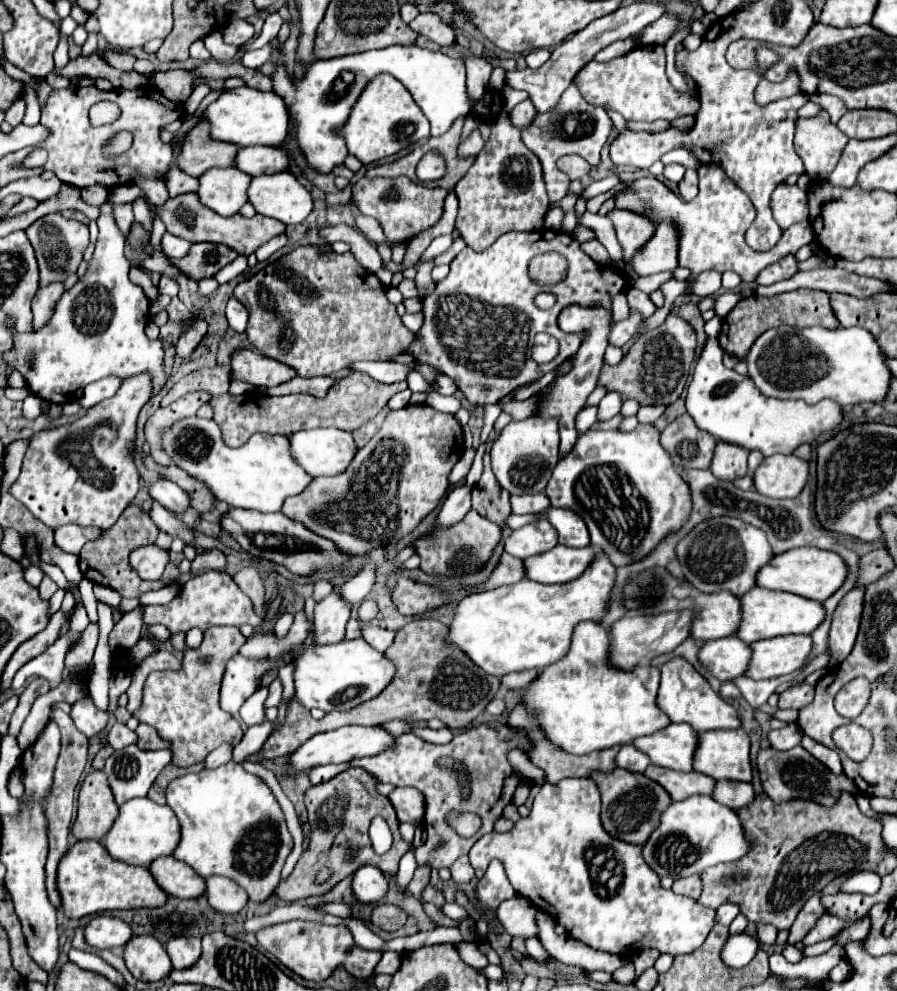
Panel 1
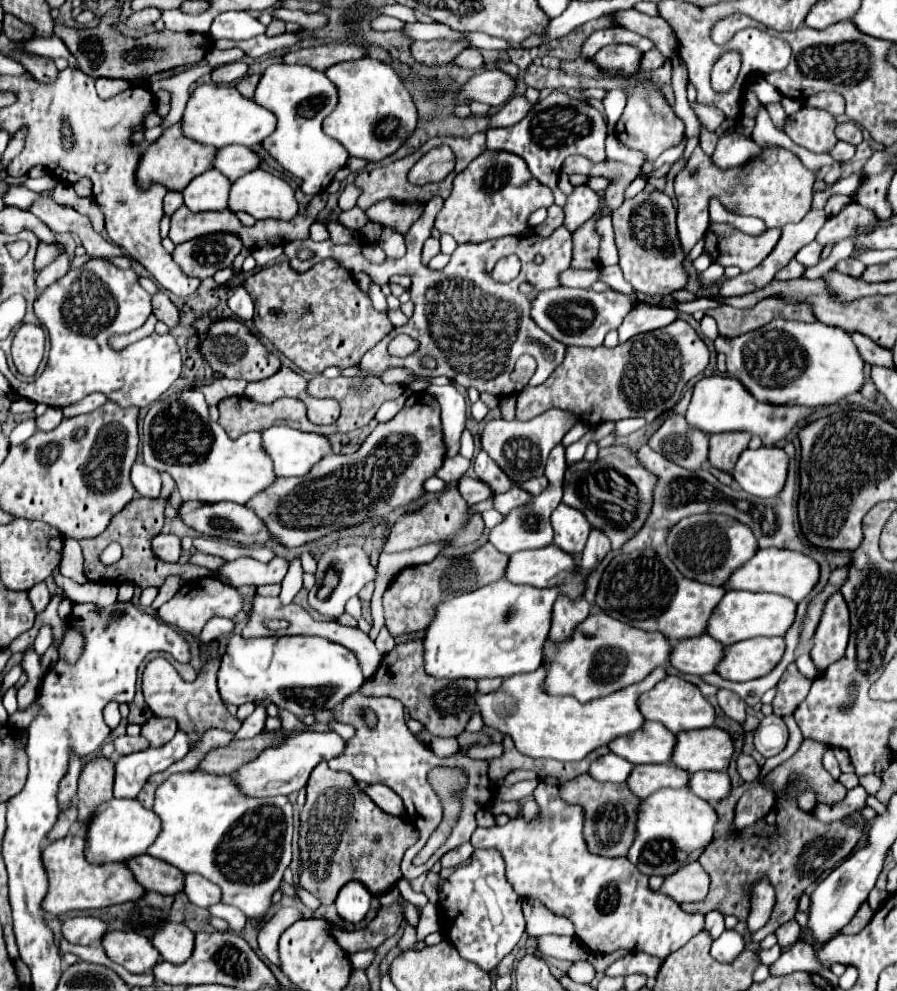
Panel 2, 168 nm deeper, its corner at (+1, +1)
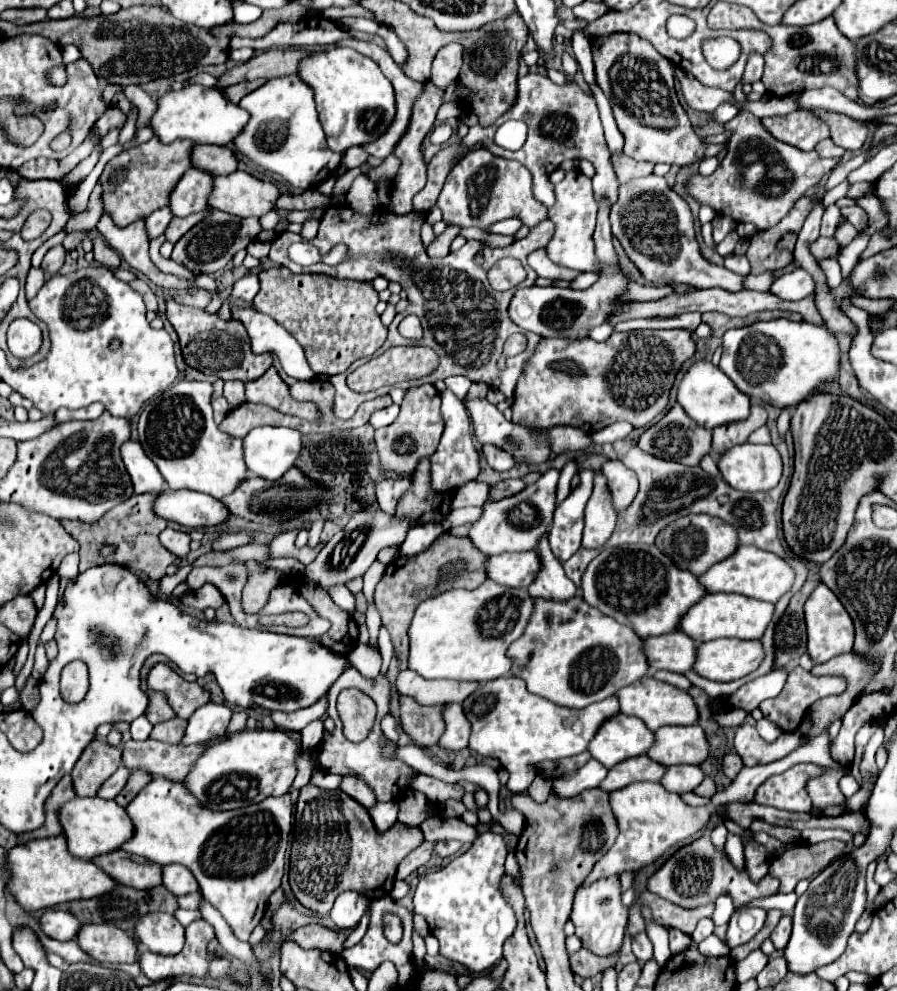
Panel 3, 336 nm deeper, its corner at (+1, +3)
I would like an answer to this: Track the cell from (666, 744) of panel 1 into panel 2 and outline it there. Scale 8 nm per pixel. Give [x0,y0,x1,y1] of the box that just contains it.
[607,721,675,765]

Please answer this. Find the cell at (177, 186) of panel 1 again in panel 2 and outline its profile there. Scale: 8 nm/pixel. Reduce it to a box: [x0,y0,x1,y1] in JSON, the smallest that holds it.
[163,193,181,217]

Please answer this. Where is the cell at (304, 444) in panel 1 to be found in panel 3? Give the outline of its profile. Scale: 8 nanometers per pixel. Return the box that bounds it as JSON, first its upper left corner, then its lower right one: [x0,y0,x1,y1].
[245,427,301,481]

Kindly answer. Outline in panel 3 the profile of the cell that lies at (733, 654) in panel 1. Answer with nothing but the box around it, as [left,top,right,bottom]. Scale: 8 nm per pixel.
[645,631,697,673]

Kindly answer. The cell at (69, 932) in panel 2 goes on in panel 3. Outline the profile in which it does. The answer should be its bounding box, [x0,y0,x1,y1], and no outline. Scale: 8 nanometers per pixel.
[41,911,81,941]

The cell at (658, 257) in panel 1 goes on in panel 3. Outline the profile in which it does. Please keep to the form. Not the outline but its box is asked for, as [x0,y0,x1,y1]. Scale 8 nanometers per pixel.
[685,111,839,229]

